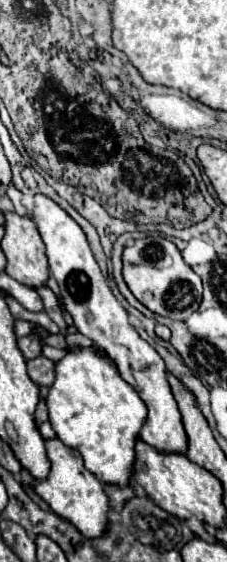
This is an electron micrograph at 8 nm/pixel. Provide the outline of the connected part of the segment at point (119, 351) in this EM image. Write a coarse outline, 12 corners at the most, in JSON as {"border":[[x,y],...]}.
{"border":[[35,195],[33,219],[75,327],[147,405],[141,439],[185,453],[159,353],[129,325],[83,229]]}

